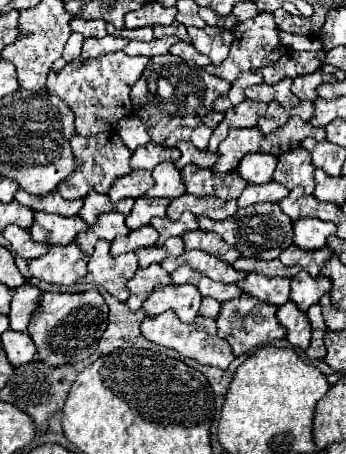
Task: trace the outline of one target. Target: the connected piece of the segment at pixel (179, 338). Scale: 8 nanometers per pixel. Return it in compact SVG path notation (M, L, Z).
M167 310L167 312L153 316L153 318L147 316L141 322L141 334L145 340L159 344L159 346L165 346L165 348L173 348L179 354L197 360L199 364L207 364L207 366L215 366L215 368L227 368L235 360L229 344L225 344L225 340L221 340L217 336L217 326L215 326L215 320L211 320L211 318L199 316L193 324L185 324L171 310Z

